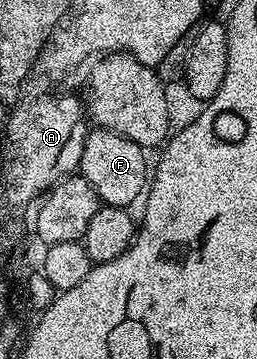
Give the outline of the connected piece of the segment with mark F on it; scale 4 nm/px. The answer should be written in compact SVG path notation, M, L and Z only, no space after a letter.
M90 130L85 136L83 157L79 174L89 182L91 189L107 207L132 208L132 203L142 198L147 187L147 167L145 171L146 148L114 131Z

